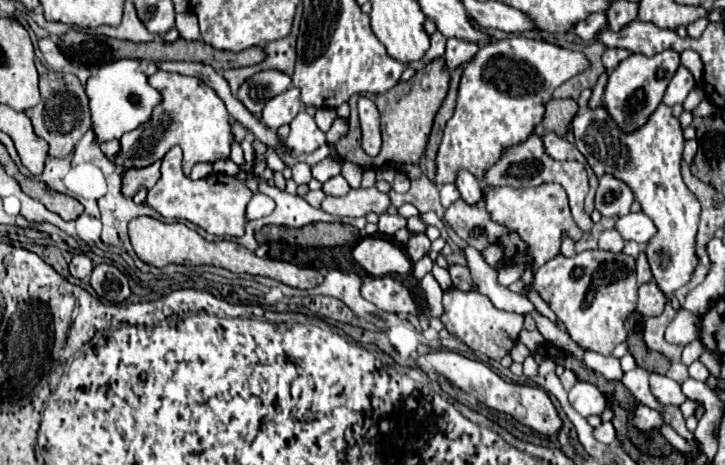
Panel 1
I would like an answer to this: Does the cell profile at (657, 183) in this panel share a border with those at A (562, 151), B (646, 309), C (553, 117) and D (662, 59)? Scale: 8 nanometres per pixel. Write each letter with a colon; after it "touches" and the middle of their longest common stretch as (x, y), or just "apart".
A: touches (581, 153)
B: touches (659, 287)
C: touches (572, 120)
D: touches (619, 127)

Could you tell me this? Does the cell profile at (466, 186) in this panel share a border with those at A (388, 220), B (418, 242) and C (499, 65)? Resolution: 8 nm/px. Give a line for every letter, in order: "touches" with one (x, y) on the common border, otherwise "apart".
A: apart
B: apart
C: touches (468, 171)

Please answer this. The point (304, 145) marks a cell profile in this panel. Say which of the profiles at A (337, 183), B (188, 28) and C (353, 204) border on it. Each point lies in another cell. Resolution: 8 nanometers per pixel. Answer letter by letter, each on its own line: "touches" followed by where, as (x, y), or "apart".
A: apart
B: apart
C: apart

